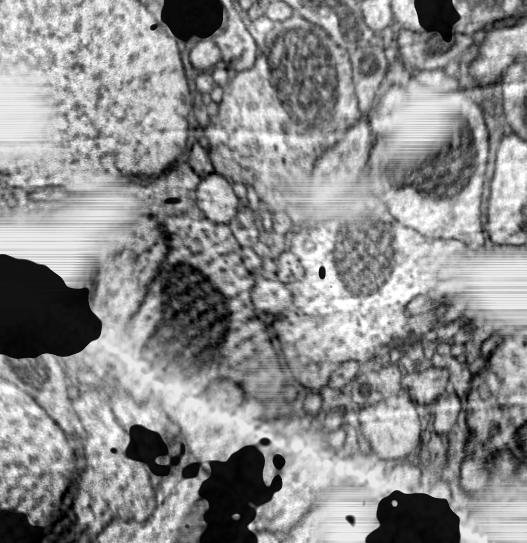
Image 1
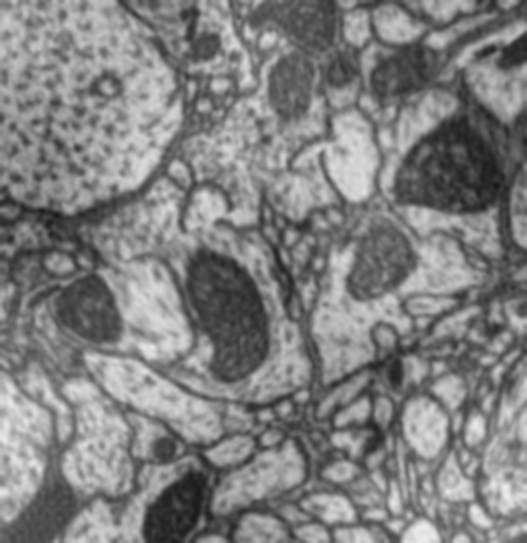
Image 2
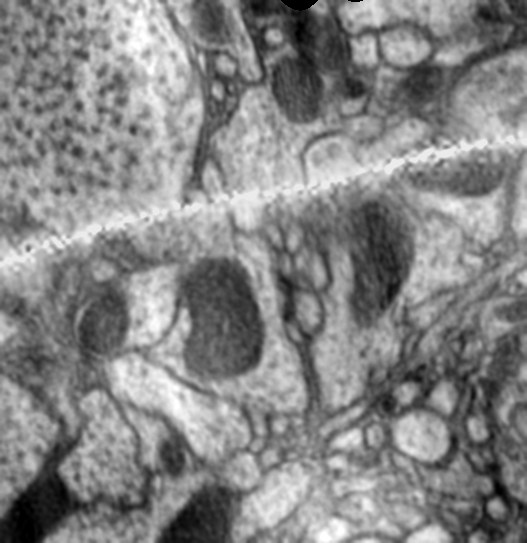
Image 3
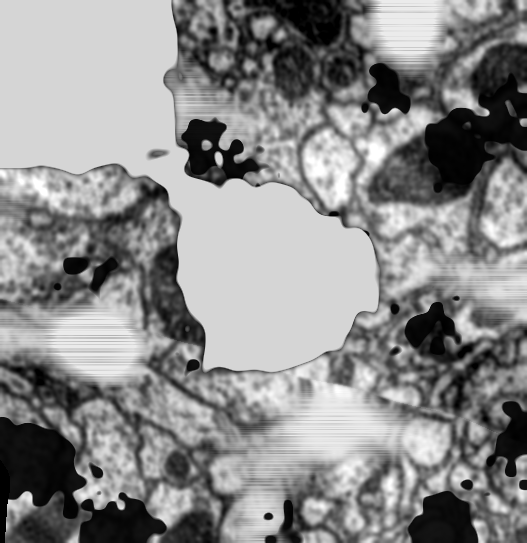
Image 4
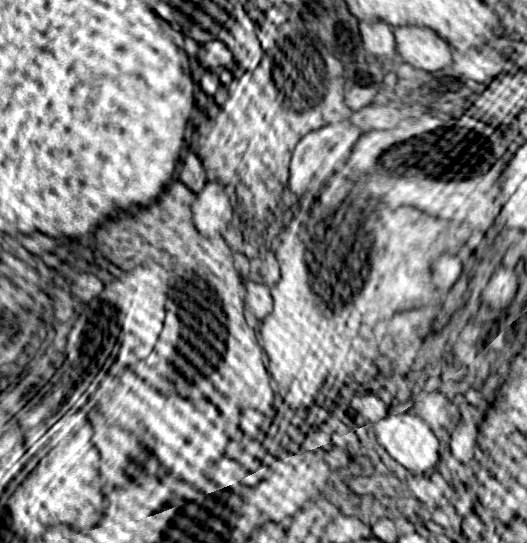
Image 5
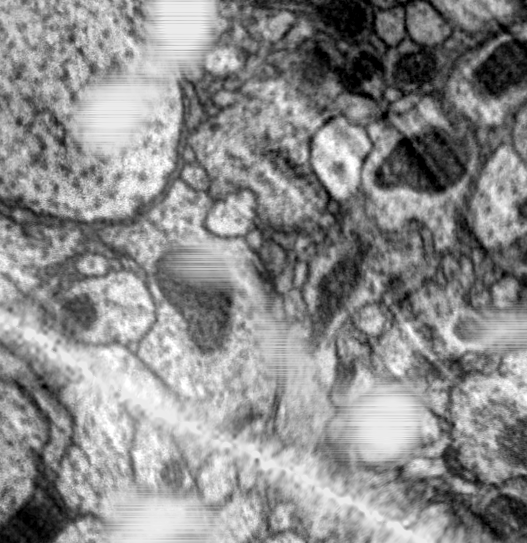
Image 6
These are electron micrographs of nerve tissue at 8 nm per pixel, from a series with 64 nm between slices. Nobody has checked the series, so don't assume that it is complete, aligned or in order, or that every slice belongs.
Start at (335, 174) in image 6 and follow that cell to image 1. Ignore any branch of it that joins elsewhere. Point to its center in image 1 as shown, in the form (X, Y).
(336, 174)

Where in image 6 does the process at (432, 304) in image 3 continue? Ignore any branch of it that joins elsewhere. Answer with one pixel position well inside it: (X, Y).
(371, 320)

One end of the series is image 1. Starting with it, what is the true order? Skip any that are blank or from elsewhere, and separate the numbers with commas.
1, 5, 3, 2, 4, 6

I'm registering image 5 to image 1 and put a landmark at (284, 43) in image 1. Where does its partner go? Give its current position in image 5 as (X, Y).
(284, 44)

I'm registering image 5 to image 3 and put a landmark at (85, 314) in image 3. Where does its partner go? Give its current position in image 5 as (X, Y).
(81, 333)

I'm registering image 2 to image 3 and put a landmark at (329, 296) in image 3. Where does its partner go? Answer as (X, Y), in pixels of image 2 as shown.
(323, 275)

